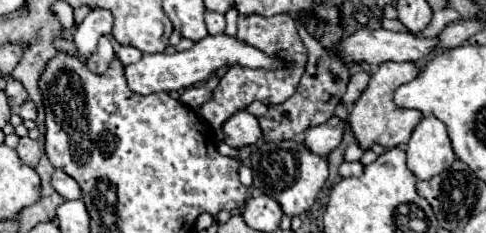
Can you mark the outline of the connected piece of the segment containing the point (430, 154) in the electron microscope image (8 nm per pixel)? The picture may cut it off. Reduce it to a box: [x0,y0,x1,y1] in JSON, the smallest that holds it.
[407,116,455,180]

